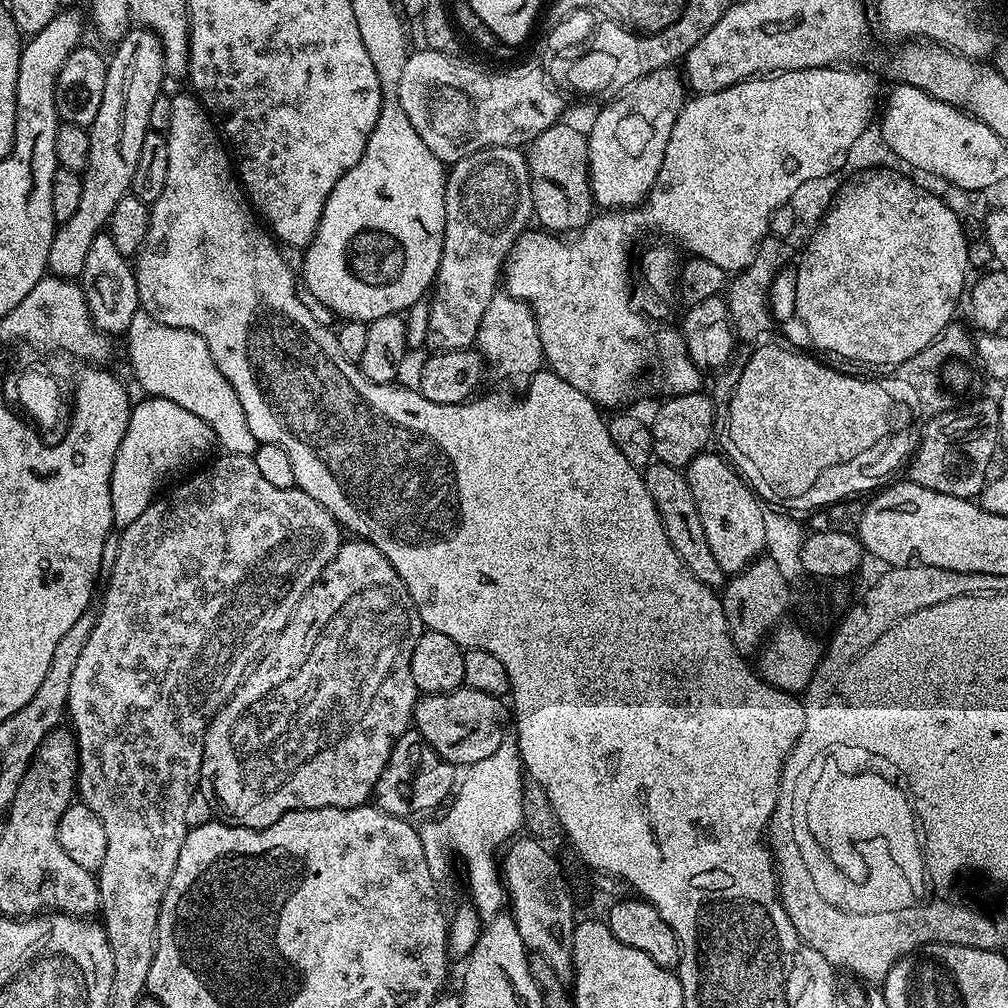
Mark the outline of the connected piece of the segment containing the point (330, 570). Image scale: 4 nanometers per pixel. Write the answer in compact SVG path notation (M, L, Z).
M352 538L349 541L349 544L348 541L341 543L336 557L328 563L326 570L322 570L314 586L306 590L294 614L290 614L290 622L275 637L271 647L249 668L238 690L220 707L220 713L208 727L200 775L212 787L212 796L228 815L225 817L241 828L265 828L278 822L282 814L299 808L357 808L360 804L369 803L376 791L378 778L390 758L392 747L402 733L409 731L413 723L418 693L414 686L414 674L410 674L410 658L422 631L416 603L410 598L398 570L390 566L387 558L369 540Z

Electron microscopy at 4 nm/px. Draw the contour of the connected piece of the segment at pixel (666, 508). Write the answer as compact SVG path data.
M652 462L652 465L642 472L646 490L650 490L650 498L654 498L654 506L662 518L662 526L670 538L670 546L674 546L674 554L682 558L686 570L698 578L707 588L713 590L723 589L726 583L726 574L706 542L706 530L702 530L702 514L698 514L698 505L694 502L694 494L688 485L688 477L681 469Z

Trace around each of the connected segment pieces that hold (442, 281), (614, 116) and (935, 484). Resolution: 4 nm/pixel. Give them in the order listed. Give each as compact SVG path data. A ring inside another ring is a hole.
M483 148L462 158L447 169L444 201L444 241L442 258L428 300L430 330L427 347L437 352L458 352L475 345L478 326L482 326L482 314L486 314L486 306L490 306L490 298L496 295L501 283L504 262L508 259L514 242L526 231L533 219L527 155L519 148Z
M675 67L663 68L638 78L619 96L609 99L605 103L608 105L593 118L592 129L586 132L588 177L593 201L601 209L630 208L648 199L648 191L658 178L658 170L662 170L662 158L666 158L666 142L670 142L670 130L674 130L674 122L678 122L678 114L684 109L685 99L686 81L683 75Z
M972 400L961 403L949 412L939 412L927 421L928 425L918 432L918 443L907 465L907 479L918 486L926 486L926 490L934 490L938 494L950 494L954 498L972 500L979 497L980 492L989 479L988 467L992 464L992 455L998 452L1000 435L998 434L998 406L996 400Z

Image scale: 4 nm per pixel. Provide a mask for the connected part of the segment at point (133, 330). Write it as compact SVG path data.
M143 310L131 319L126 339L132 372L137 382L148 391L145 393L149 397L178 402L182 410L198 414L198 418L202 418L202 422L214 430L216 443L221 449L224 447L225 453L255 457L258 442L254 434L250 434L246 414L242 414L242 402L238 402L234 386L230 386L222 370L218 370L205 340L193 332L159 324L149 312Z

